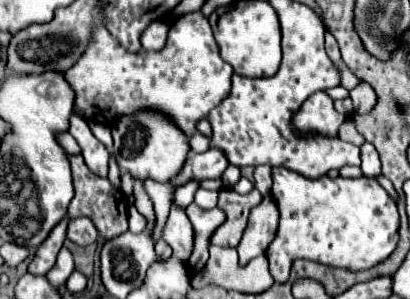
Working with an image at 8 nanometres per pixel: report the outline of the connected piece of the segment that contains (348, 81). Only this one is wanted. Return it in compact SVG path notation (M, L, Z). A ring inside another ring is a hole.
M337 61L337 67L341 69L341 85L343 87L347 87L347 89L353 89L353 87L357 87L359 83L361 83L361 79L357 79L341 61Z

